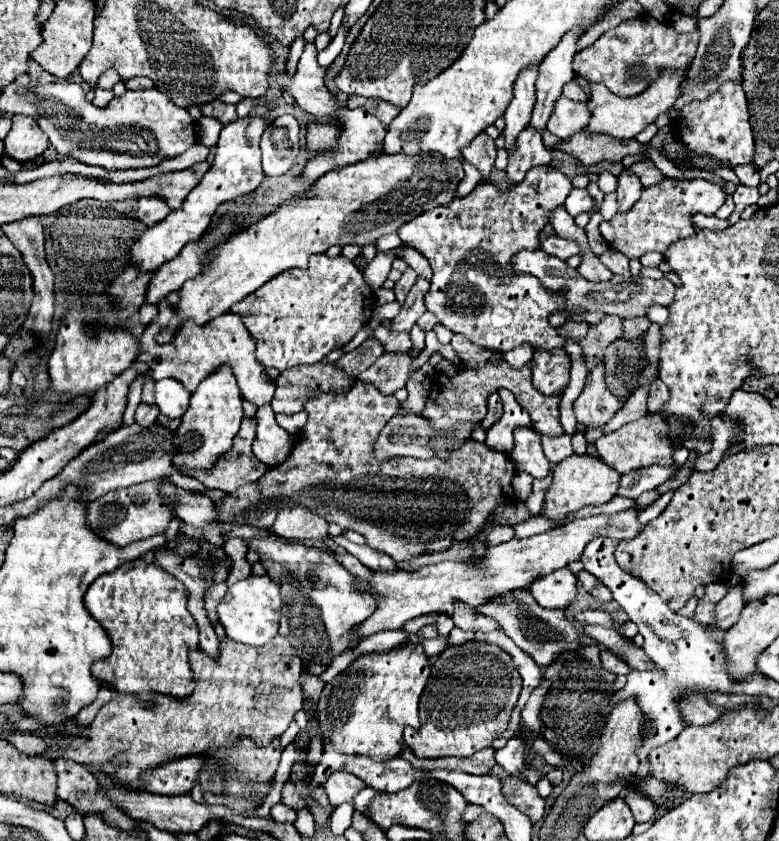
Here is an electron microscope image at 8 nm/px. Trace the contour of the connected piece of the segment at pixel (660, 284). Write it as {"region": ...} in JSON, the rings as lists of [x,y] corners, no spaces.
{"region":[[[542,248],[534,252],[530,250],[518,252],[512,264],[514,264],[514,272],[530,272],[532,276],[536,276],[548,292],[564,292],[564,300],[566,300],[564,312],[602,312],[606,316],[632,318],[646,314],[646,308],[652,304],[668,306],[676,290],[676,286],[668,278],[660,278],[660,280],[646,278],[646,282],[640,280],[624,282],[618,278],[618,282],[614,284],[590,284],[578,270],[572,270],[564,260],[558,260],[556,256],[542,252]]]}

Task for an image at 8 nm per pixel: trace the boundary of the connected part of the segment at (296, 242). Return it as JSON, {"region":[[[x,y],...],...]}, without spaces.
{"region":[[[422,152],[416,156],[382,154],[382,156],[374,156],[364,162],[344,166],[344,168],[324,174],[316,182],[316,192],[318,192],[316,198],[302,200],[294,206],[282,206],[272,216],[266,216],[266,218],[254,222],[250,228],[230,236],[224,244],[220,244],[210,254],[210,262],[202,268],[202,272],[196,278],[186,280],[184,286],[180,288],[180,300],[176,302],[176,314],[174,314],[174,318],[170,318],[168,326],[162,328],[156,342],[168,344],[184,320],[194,320],[194,322],[198,322],[198,326],[204,326],[206,322],[214,320],[216,316],[228,312],[228,308],[232,304],[240,302],[242,298],[246,298],[248,294],[252,294],[254,290],[258,290],[260,286],[264,286],[268,280],[272,280],[274,276],[278,276],[284,270],[308,268],[308,258],[312,254],[326,252],[334,244],[366,246],[366,244],[378,240],[386,232],[396,232],[402,224],[410,222],[414,216],[424,212],[424,208],[420,208],[420,206],[434,208],[434,206],[450,204],[450,200],[456,194],[458,182],[462,178],[464,178],[462,162],[454,160],[454,158],[444,158],[438,152]]]}

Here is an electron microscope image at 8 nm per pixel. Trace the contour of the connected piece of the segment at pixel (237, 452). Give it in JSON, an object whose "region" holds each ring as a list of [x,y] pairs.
{"region":[[[244,418],[240,432],[234,438],[232,450],[222,460],[218,460],[218,464],[212,470],[194,472],[192,476],[198,478],[206,488],[216,488],[222,492],[234,492],[234,488],[260,480],[268,470],[268,466],[256,460],[252,452],[254,432],[256,432],[256,420]]]}

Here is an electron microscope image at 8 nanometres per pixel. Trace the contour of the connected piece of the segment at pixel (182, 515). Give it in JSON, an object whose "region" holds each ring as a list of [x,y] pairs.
{"region":[[[178,490],[174,514],[184,524],[192,524],[192,526],[200,526],[200,528],[204,528],[204,526],[208,526],[216,520],[214,502],[208,496],[192,494],[192,492],[186,492],[186,490]]]}

